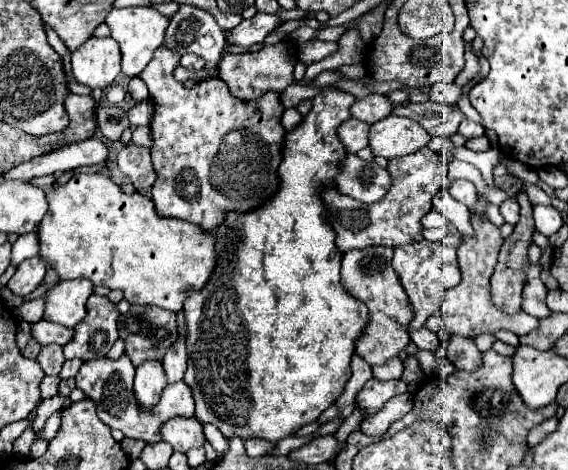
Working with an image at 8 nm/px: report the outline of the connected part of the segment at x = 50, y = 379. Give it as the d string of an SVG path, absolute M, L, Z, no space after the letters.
M45 376L40 385L41 398L50 399L57 395L59 383L59 376Z

